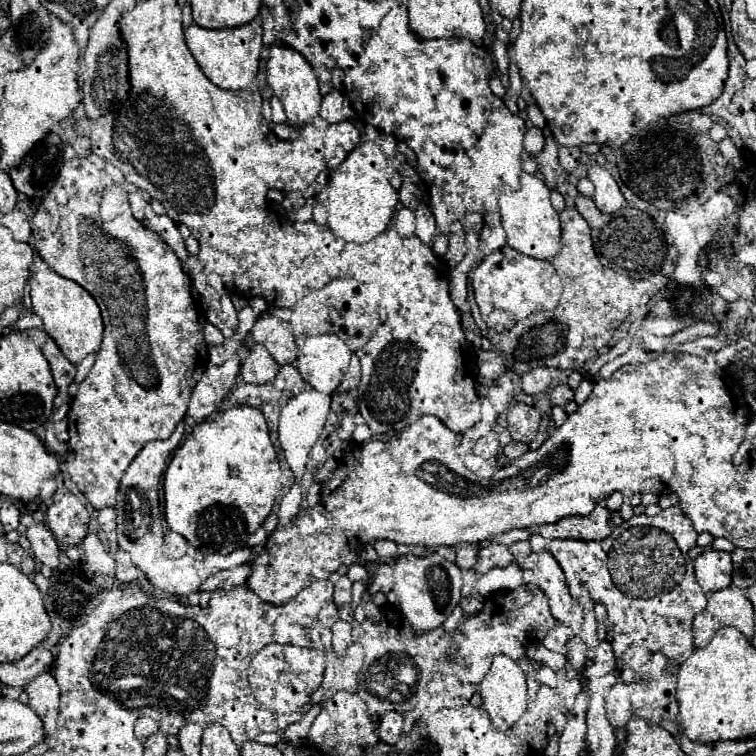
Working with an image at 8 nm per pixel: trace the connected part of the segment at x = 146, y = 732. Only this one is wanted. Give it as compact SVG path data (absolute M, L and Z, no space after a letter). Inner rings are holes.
M141 716L139 720L137 720L137 724L135 724L135 736L137 736L137 740L145 740L147 736L151 736L155 730L159 730L157 728L157 722L155 720L151 720L151 718L147 718L147 716Z

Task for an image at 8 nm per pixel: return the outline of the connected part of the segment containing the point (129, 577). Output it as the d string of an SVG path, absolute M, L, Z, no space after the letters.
M117 550L117 552L113 554L113 558L115 558L115 562L117 562L117 574L115 574L115 578L117 578L119 582L133 582L133 580L141 578L139 568L131 562L131 558L129 558L127 552Z

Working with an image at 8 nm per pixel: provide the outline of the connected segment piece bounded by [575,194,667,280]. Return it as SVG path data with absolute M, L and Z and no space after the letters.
M579 194L575 198L575 206L591 228L593 250L595 250L601 266L605 266L613 272L625 274L631 280L645 280L645 278L661 272L661 266L667 258L667 242L665 242L663 228L659 226L659 222L653 216L641 214L627 206L621 208L619 212L611 212L605 216L603 212L599 212L595 208L593 200L583 194Z

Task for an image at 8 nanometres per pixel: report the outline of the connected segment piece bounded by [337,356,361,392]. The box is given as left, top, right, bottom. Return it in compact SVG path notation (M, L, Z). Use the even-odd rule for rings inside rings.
M353 356L353 358L349 360L349 366L347 366L347 370L345 370L345 376L343 376L337 392L347 392L347 390L355 388L355 386L359 384L359 374L361 374L361 370L359 370L359 360L357 360L357 356Z

